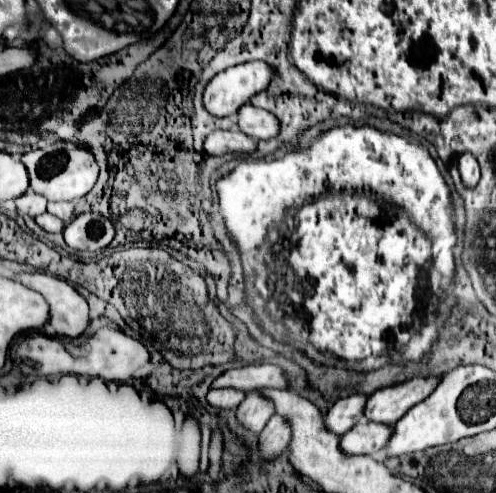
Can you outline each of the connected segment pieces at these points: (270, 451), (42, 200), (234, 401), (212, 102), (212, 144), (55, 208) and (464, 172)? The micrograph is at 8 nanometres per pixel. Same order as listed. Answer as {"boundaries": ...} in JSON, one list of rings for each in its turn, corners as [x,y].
{"boundaries":[[[[272,415],[272,419],[268,421],[268,425],[264,427],[258,439],[258,459],[274,461],[278,455],[282,455],[282,451],[288,447],[288,441],[290,441],[288,433],[290,429],[286,421],[280,421],[278,415],[276,417]]],[[[28,189],[22,197],[16,199],[16,209],[20,215],[30,215],[36,217],[40,213],[46,213],[46,197],[40,197],[40,193]]],[[[212,389],[206,399],[216,409],[236,409],[244,397],[244,391],[238,389]]],[[[262,61],[230,67],[208,81],[202,93],[202,103],[214,117],[236,113],[254,93],[268,87],[272,69]]],[[[214,131],[204,137],[204,153],[208,155],[224,155],[234,151],[254,151],[256,143],[240,133],[240,131]]],[[[66,201],[48,203],[48,213],[60,217],[64,223],[70,223],[74,219],[74,203],[66,203]]],[[[462,153],[458,157],[458,169],[460,169],[460,175],[462,175],[462,181],[468,185],[468,187],[474,187],[480,179],[480,167],[478,167],[478,161],[476,157],[472,157],[470,153]]]]}

